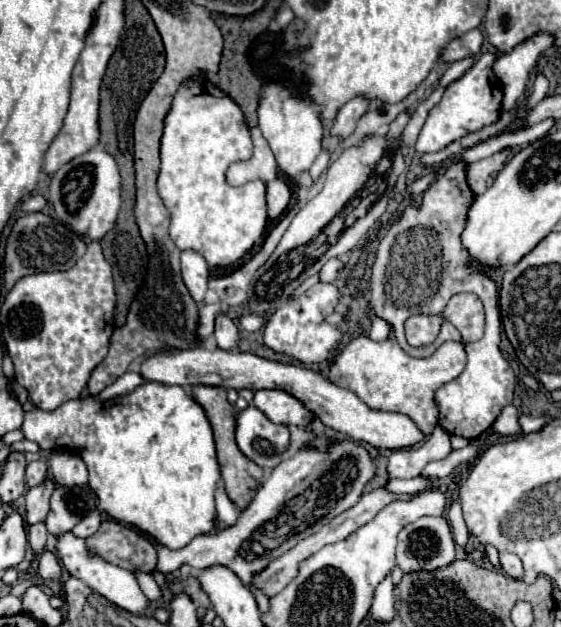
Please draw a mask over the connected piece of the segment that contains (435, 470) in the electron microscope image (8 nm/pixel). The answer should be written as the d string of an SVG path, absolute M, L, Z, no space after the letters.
M482 436L476 444L468 444L468 446L462 448L462 450L454 450L454 452L452 452L448 458L444 458L444 460L436 460L436 462L426 464L420 476L424 476L424 478L444 478L444 476L450 476L460 464L474 460L474 458L478 456L480 448L484 446L484 442L486 442L486 440L484 440L484 436Z

